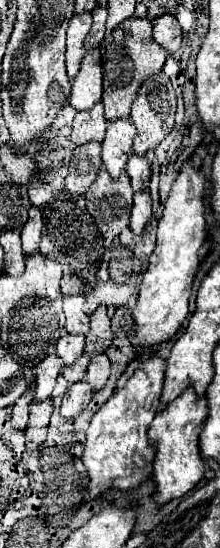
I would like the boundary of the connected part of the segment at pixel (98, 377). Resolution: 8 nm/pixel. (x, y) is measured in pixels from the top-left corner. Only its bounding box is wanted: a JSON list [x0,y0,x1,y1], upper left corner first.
[87,353,109,389]

